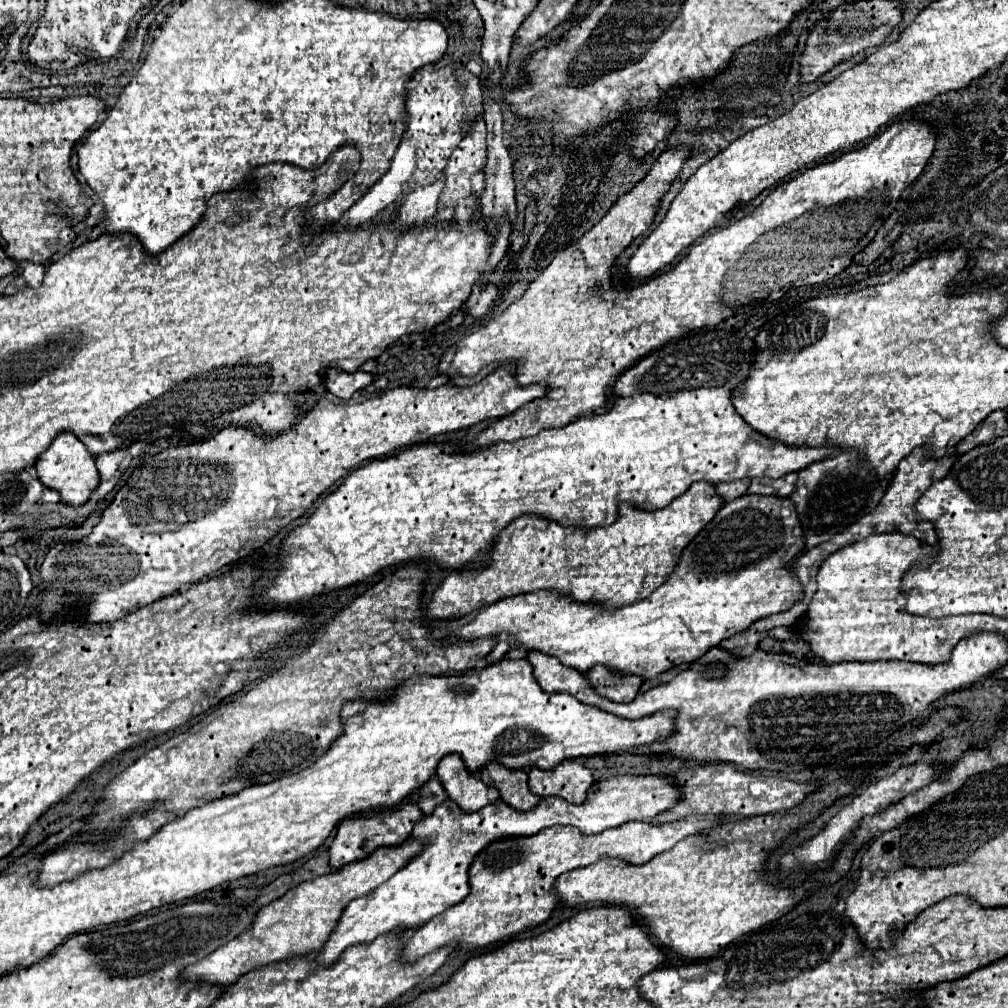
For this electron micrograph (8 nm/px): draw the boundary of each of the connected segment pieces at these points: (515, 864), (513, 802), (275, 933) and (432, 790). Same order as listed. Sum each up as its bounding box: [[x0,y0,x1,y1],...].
[[403,816,713,962],[480,762,539,810],[183,838,421,986],[419,776,447,814]]

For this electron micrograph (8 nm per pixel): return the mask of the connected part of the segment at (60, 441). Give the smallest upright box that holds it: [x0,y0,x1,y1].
[35,432,99,506]

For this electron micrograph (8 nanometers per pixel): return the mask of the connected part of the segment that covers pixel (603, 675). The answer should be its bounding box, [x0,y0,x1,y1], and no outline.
[587,665,643,702]

